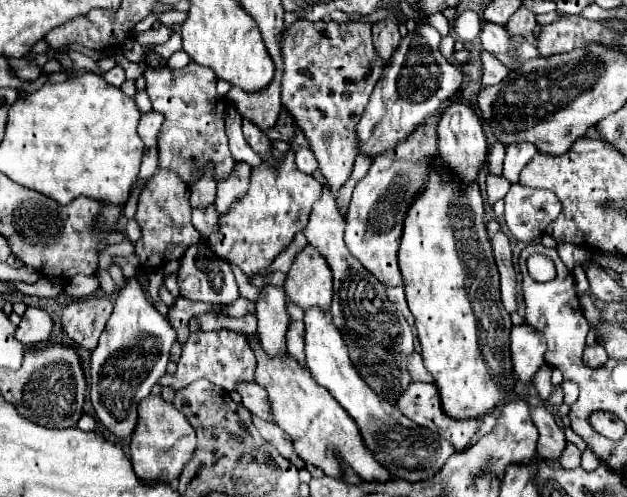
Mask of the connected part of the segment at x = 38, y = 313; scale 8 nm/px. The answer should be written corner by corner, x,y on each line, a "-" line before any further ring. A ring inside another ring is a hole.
28,307
26,313
22,315
22,323
18,325
16,331
16,339
26,347
34,347
36,343
44,343
48,341
48,335
52,331
52,319
46,311
36,309
36,307

